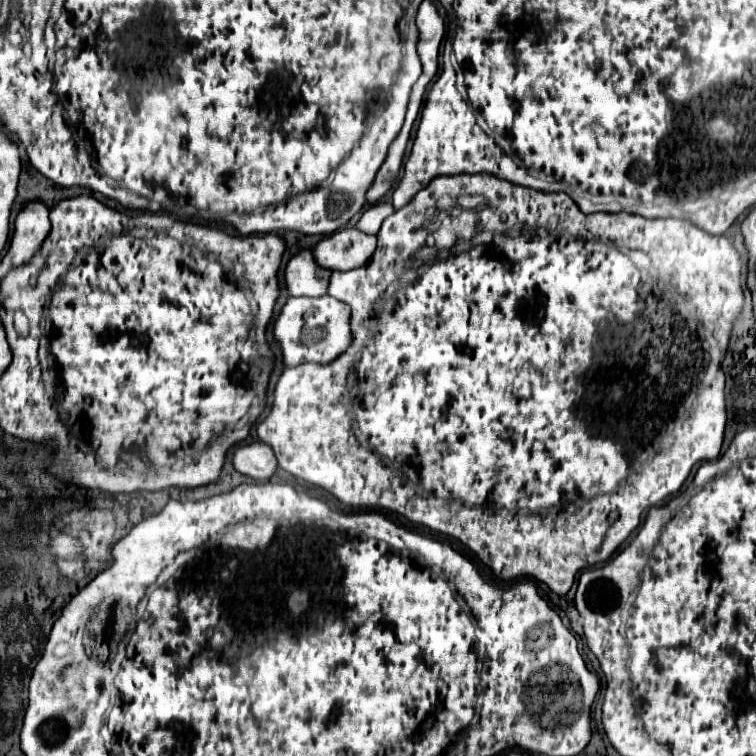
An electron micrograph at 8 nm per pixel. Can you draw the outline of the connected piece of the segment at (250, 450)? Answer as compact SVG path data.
M258 441L258 443L246 443L244 447L236 449L234 469L256 481L266 481L276 473L278 463L274 459L272 449L266 443Z

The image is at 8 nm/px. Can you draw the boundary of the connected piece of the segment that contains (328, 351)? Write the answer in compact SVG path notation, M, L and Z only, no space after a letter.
M292 297L284 305L280 317L274 323L274 337L278 339L284 363L302 365L302 363L332 363L334 357L340 357L348 343L352 343L350 329L350 309L348 305L336 301L334 297Z

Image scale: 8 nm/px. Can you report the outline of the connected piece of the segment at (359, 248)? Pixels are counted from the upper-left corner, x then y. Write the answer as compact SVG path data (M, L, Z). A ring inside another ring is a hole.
M340 229L336 233L332 233L330 237L322 239L316 247L314 247L314 259L328 269L336 269L336 271L350 271L356 269L360 265L366 265L372 259L372 253L376 251L376 235L366 235L360 229Z

